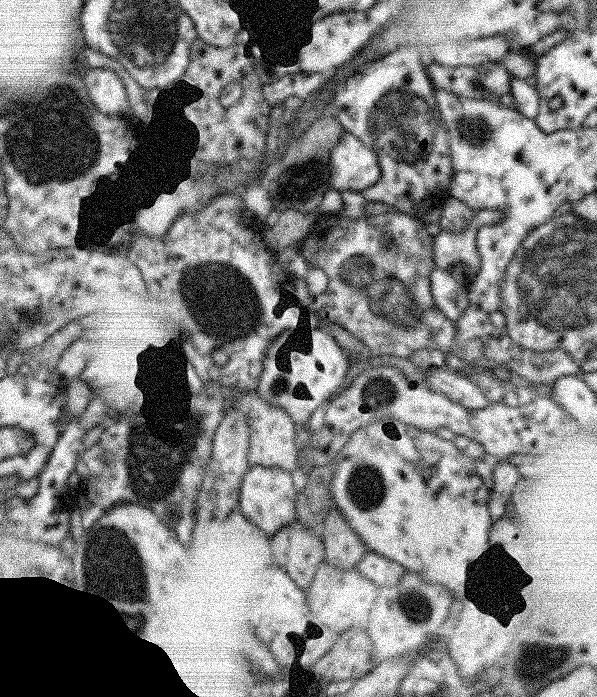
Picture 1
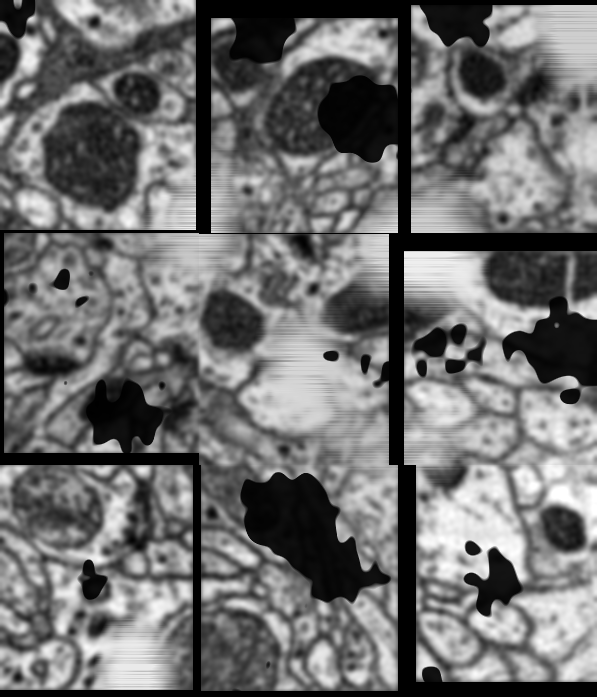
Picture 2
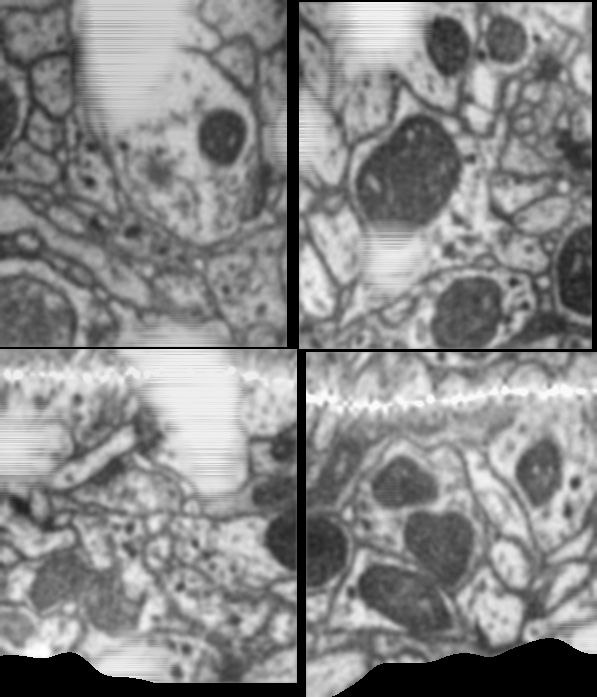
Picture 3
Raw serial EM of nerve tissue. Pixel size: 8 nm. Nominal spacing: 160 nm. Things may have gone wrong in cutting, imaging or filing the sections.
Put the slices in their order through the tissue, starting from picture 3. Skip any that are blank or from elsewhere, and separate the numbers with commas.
3, 2, 1

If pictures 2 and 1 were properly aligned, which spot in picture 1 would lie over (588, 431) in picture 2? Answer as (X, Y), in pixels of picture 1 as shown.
(280, 640)

